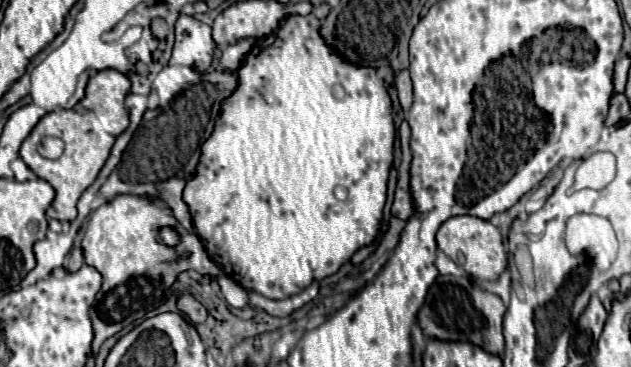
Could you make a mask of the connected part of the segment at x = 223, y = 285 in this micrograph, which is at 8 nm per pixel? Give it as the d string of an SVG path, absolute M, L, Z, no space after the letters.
M222 277L218 279L220 283L220 289L222 289L222 295L226 299L226 303L230 307L236 307L236 309L244 309L250 305L250 299L248 299L248 291L244 287L240 287L234 279L230 277Z

